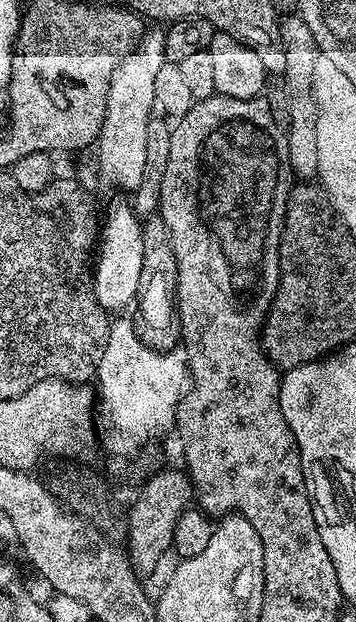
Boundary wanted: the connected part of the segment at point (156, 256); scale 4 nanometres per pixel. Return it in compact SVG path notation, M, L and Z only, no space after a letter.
M159 212L142 222L142 280L140 293L134 303L136 331L146 344L155 350L175 350L181 345L180 313L176 311L178 260L174 260L174 244L170 244L170 228Z

